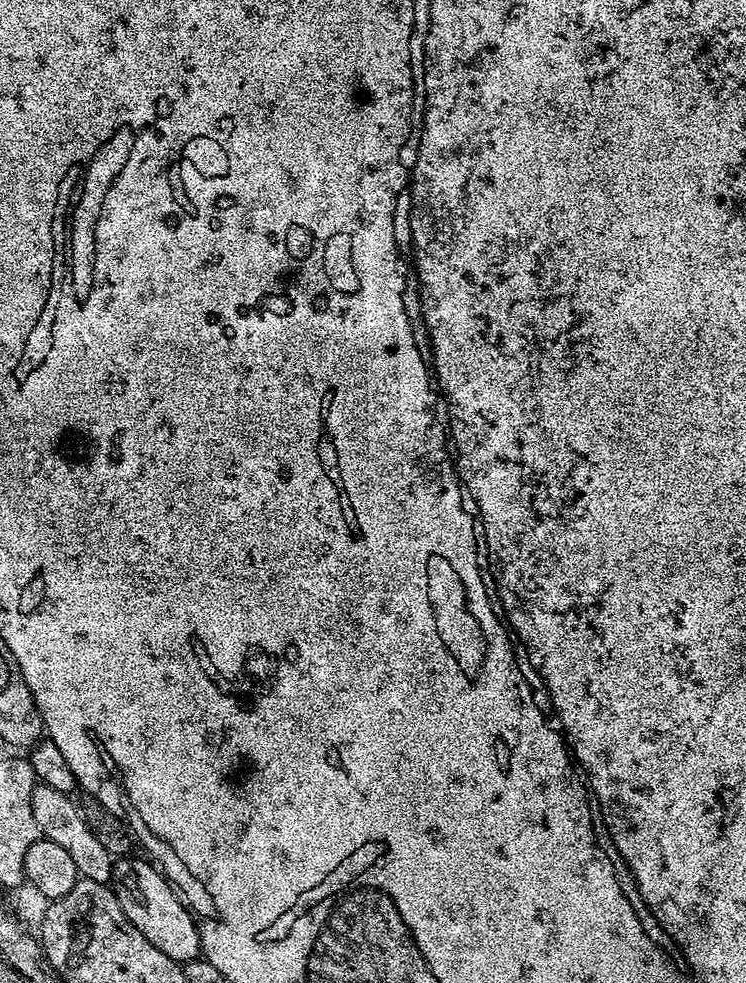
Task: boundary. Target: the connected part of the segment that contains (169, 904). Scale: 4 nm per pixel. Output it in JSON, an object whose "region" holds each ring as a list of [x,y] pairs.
{"region":[[[117,859],[112,866],[110,887],[122,906],[122,914],[126,914],[126,918],[130,918],[134,926],[138,926],[142,938],[146,938],[150,946],[158,946],[158,950],[171,960],[187,962],[197,959],[202,949],[196,917],[180,901],[180,895],[155,863],[147,859],[144,859],[145,861],[132,859]]]}

